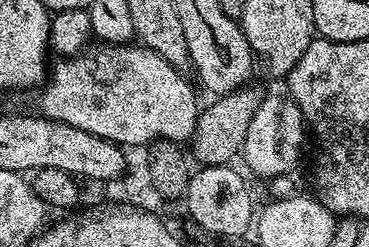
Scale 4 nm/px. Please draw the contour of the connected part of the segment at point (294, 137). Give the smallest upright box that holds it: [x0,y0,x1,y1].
[242,94,307,178]

